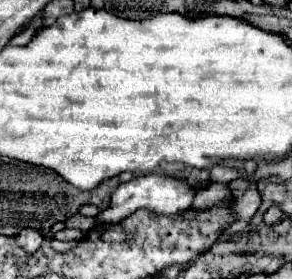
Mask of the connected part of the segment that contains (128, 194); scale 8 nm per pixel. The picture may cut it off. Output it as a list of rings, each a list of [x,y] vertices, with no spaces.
[[[160,173],[140,175],[140,177],[134,177],[130,183],[122,183],[112,193],[110,207],[98,213],[98,221],[100,223],[116,223],[116,221],[126,219],[128,215],[132,215],[138,209],[150,209],[156,213],[174,215],[174,213],[182,213],[182,211],[190,209],[192,201],[194,201],[194,189],[186,181],[180,181],[180,179],[174,179],[168,175],[160,175]]]

